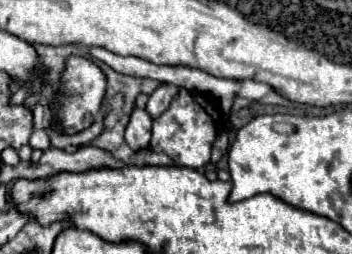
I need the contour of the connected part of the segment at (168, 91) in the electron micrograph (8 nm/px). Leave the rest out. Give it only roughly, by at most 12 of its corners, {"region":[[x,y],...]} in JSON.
{"region":[[162,84],[148,100],[146,112],[158,118],[178,94],[172,84]]}

